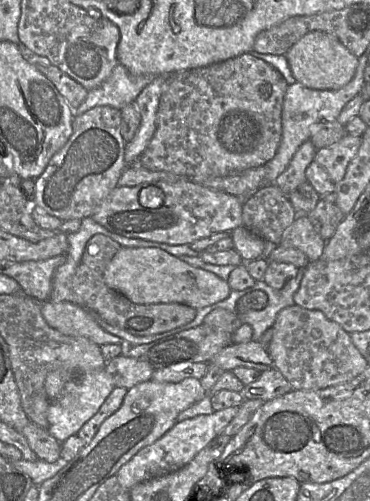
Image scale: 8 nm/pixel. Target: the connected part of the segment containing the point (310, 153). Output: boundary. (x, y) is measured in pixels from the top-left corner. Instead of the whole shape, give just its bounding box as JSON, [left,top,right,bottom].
[274,139,316,195]

